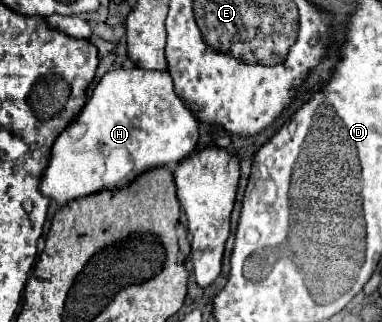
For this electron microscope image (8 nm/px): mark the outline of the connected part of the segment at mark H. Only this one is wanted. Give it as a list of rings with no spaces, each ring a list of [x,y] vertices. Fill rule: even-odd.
[[[108,71],[80,115],[58,135],[40,191],[58,207],[102,189],[122,189],[142,173],[188,159],[198,143],[198,121],[174,93],[168,71]]]

